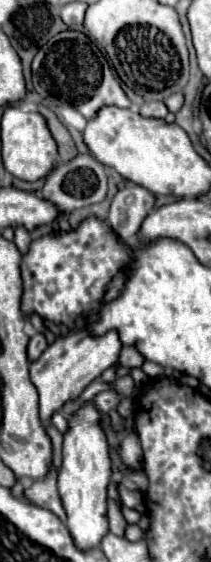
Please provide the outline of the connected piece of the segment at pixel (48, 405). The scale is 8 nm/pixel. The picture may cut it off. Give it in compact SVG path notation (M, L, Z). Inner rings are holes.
M78 322L78 330L70 332L66 338L58 338L52 346L48 346L48 348L44 350L44 354L42 354L36 362L30 364L30 380L32 380L32 384L36 386L38 394L40 394L40 420L42 420L42 424L46 424L68 400L78 398L78 396L84 392L84 388L86 388L92 380L96 380L104 370L108 370L110 366L114 366L114 364L118 362L118 352L120 352L120 348L122 348L122 342L118 340L118 334L116 334L114 330L108 332L106 336L92 338L92 336L84 330L84 324L82 324L82 322Z

